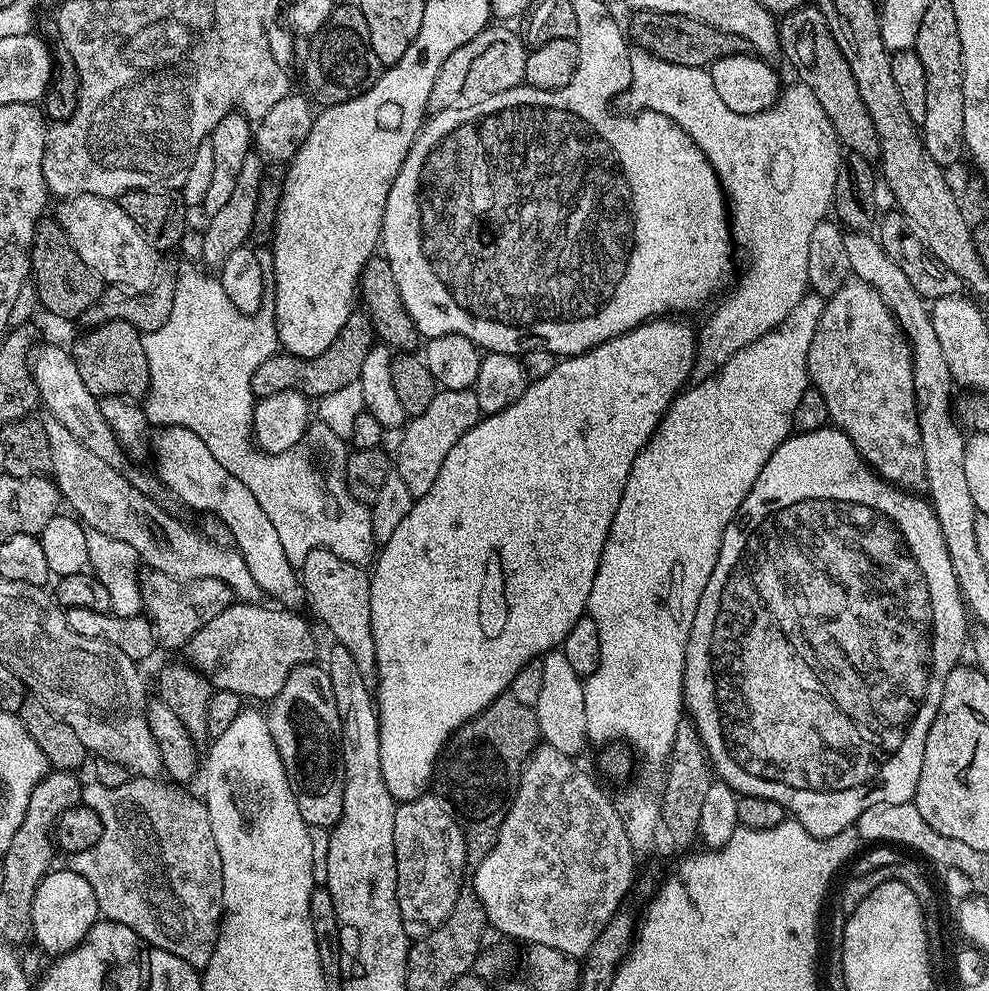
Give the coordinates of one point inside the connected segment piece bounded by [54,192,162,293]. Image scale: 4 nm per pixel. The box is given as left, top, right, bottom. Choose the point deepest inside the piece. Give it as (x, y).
(101, 233)

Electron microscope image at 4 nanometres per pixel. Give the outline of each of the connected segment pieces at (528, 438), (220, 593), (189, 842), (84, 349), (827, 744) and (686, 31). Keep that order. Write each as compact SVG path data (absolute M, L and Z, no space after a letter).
M653 318L647 320L645 324L638 325L637 328L630 329L626 334L615 336L613 340L608 340L604 344L592 348L588 352L561 359L554 366L554 370L550 370L550 374L546 374L546 378L531 381L526 391L522 394L522 398L518 398L518 402L506 406L506 410L496 412L492 416L484 416L473 428L466 430L466 434L462 434L462 438L458 438L458 442L454 442L454 447L450 449L450 454L446 454L446 462L442 462L442 470L438 470L438 478L434 478L434 486L430 486L430 490L426 490L426 494L415 501L406 518L403 518L402 522L398 523L398 528L394 531L394 534L379 549L378 555L374 560L376 569L371 569L370 572L372 581L370 586L370 622L372 623L374 646L376 647L374 695L376 697L376 710L380 714L382 774L390 794L398 802L412 800L415 796L421 795L427 789L424 788L427 784L429 787L436 771L436 761L439 760L441 752L444 751L444 745L448 743L448 739L452 737L453 732L468 720L476 717L482 710L486 710L486 706L490 706L490 702L494 702L494 698L505 695L514 682L515 675L523 667L532 661L539 661L548 652L559 649L564 643L566 634L570 634L570 630L574 630L574 622L578 622L578 618L582 618L587 613L590 586L594 586L594 574L598 574L598 562L602 558L602 550L606 546L606 538L610 534L610 526L614 522L614 514L618 510L618 502L622 502L622 490L626 486L626 478L634 466L634 458L638 458L638 454L647 446L649 438L660 427L660 420L666 414L666 410L672 405L672 401L676 399L681 389L689 383L692 367L696 360L696 344L697 329L695 327L691 328L684 321L684 318Z
M149 571L141 579L141 603L153 628L157 641L164 648L180 649L192 640L194 634L216 618L222 610L234 602L232 588L216 578L180 580L162 575L161 572Z
M129 778L122 786L113 788L89 783L90 786L83 789L83 803L110 819L100 841L90 850L71 853L67 857L67 867L90 882L103 919L133 926L137 923L136 912L144 912L148 924L137 923L135 930L146 944L166 950L182 958L190 967L203 970L214 954L216 935L220 933L224 915L222 854L218 854L218 846L214 843L214 830L210 830L210 814L203 799L184 792L188 790L183 787L160 782L156 778Z
M107 320L97 328L87 329L74 349L78 373L97 398L102 396L123 396L144 398L148 394L150 370L146 362L144 338L130 322Z
M829 426L810 430L809 432L796 432L775 448L750 494L736 511L736 517L726 526L726 534L722 534L722 550L718 554L718 562L710 574L710 582L706 582L706 590L702 590L702 598L698 602L698 610L694 614L694 626L690 626L690 638L686 646L686 666L684 667L684 706L692 724L698 730L702 742L708 751L708 759L712 761L712 771L719 779L728 783L740 796L757 796L758 798L771 798L782 806L789 817L795 818L810 834L815 836L833 836L839 832L847 832L856 823L862 810L870 810L870 806L879 804L906 804L916 795L918 778L922 774L922 758L926 750L926 734L930 734L930 726L936 717L938 706L942 702L942 690L950 670L954 670L961 659L960 647L965 647L969 639L968 622L969 613L966 603L960 595L960 587L954 578L954 566L950 566L950 554L946 550L946 542L942 538L942 526L938 526L938 518L934 514L931 503L923 495L913 494L903 488L897 488L883 480L870 465L858 454L854 442L841 428Z
M632 12L630 18L632 21L626 24L627 35L650 54L666 62L674 62L678 66L707 69L718 58L749 51L746 38L738 38L738 34L720 32L714 26L706 26L706 22L698 22L698 18L657 12Z

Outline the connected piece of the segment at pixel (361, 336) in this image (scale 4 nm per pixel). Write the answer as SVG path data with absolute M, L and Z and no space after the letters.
M354 310L338 332L337 338L334 338L334 342L322 354L315 355L314 358L302 358L298 355L277 352L273 356L265 357L251 376L251 393L259 398L281 393L282 390L296 389L309 398L324 397L346 384L359 381L362 365L366 362L366 356L375 342L376 335L372 321L363 311Z

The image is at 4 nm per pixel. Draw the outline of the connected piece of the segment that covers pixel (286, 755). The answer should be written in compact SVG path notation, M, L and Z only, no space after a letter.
M319 663L298 666L286 678L286 686L278 690L278 694L267 705L268 729L274 738L274 746L278 746L278 754L282 758L282 766L288 775L290 786L294 790L294 798L298 802L298 810L302 810L302 818L312 828L331 830L342 814L342 790L344 789L344 763L340 753L340 719L338 706L334 706L334 686L330 686L330 674L327 667Z

